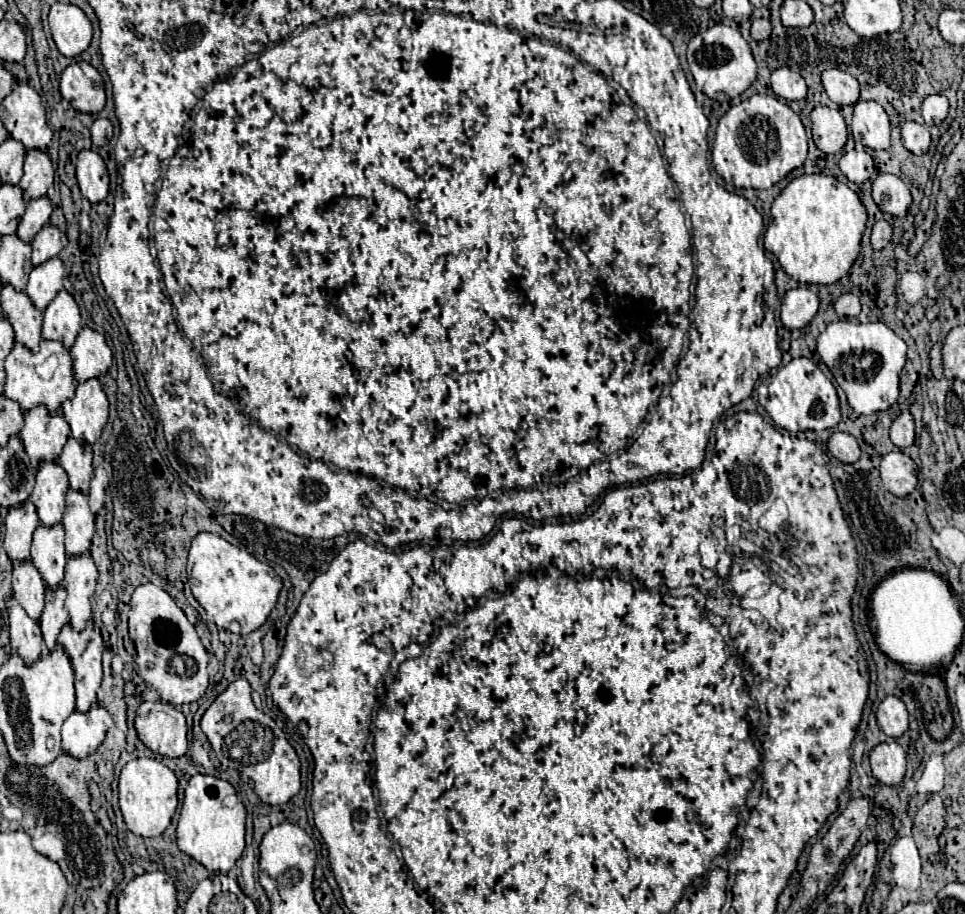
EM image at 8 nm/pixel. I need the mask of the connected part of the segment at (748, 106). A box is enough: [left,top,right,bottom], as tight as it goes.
[711,94,807,190]

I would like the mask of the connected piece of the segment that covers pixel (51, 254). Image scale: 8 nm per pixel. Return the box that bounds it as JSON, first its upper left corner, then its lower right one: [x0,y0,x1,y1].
[31,224,63,266]

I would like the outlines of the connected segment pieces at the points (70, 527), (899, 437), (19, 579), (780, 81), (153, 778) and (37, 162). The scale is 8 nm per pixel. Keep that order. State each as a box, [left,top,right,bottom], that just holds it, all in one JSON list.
[[63,490,95,556],[891,410,915,448],[13,560,45,622],[771,68,807,102],[119,758,177,836],[19,150,53,202]]

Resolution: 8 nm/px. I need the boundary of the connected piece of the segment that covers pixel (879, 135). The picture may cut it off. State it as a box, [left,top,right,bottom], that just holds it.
[851,102,891,150]

